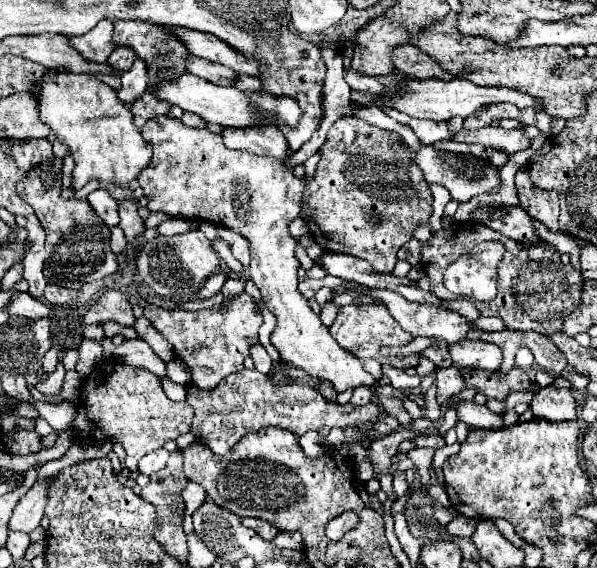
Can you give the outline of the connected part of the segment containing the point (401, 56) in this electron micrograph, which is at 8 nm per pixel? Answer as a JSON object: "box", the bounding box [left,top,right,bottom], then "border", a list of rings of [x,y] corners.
{"box":[392,45,454,79],"border":[[[400,45],[392,51],[392,63],[394,69],[418,79],[454,79],[454,75],[446,73],[440,65],[434,65],[430,57],[426,57],[420,49],[412,45]]]}

